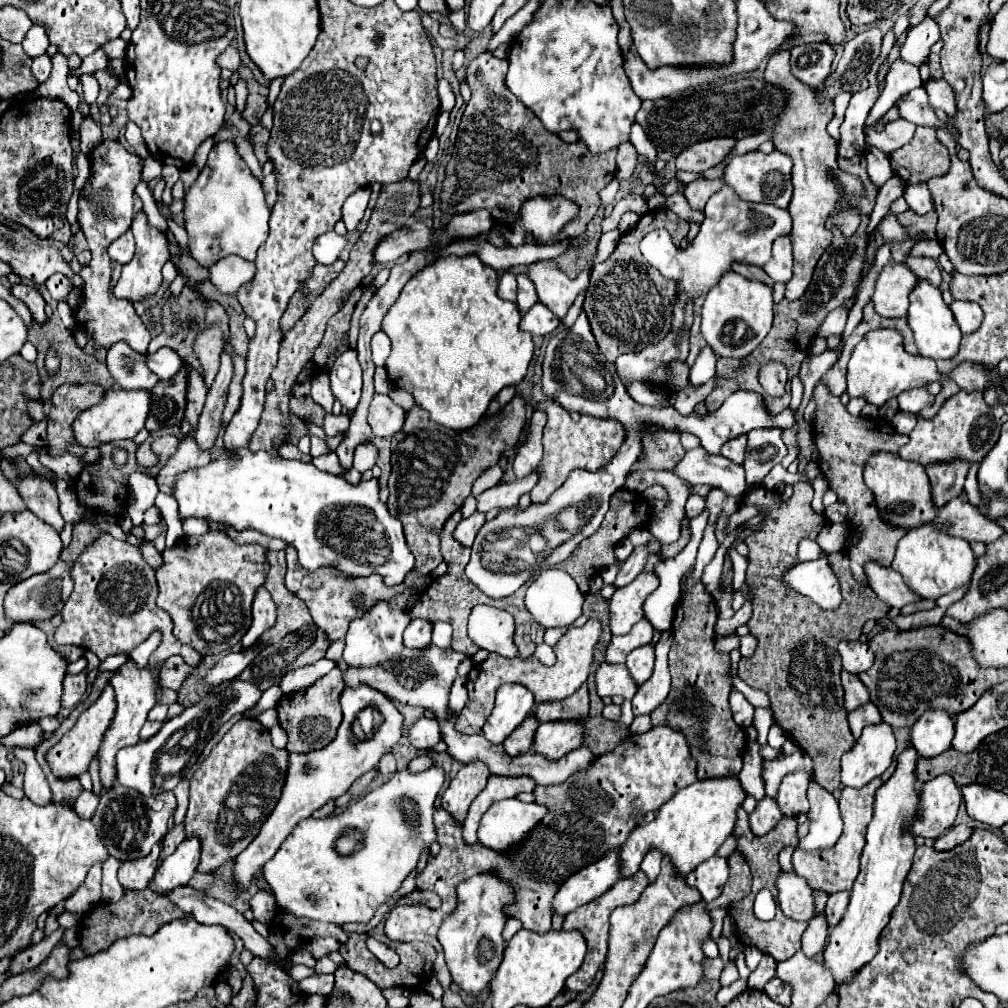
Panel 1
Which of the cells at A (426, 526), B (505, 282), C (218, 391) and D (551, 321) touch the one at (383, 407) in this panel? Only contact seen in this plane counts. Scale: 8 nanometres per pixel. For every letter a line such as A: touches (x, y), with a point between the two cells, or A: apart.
A: touches (401, 427)
B: apart
C: apart
D: apart

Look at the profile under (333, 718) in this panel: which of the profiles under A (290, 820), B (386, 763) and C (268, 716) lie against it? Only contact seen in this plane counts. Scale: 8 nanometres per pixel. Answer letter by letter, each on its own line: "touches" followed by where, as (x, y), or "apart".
A: touches (319, 748)
B: apart
C: touches (277, 715)

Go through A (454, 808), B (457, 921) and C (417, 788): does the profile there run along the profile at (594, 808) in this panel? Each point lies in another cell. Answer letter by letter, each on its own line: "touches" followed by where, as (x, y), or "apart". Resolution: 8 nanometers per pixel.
A: touches (451, 815)
B: touches (456, 906)
C: touches (433, 825)

